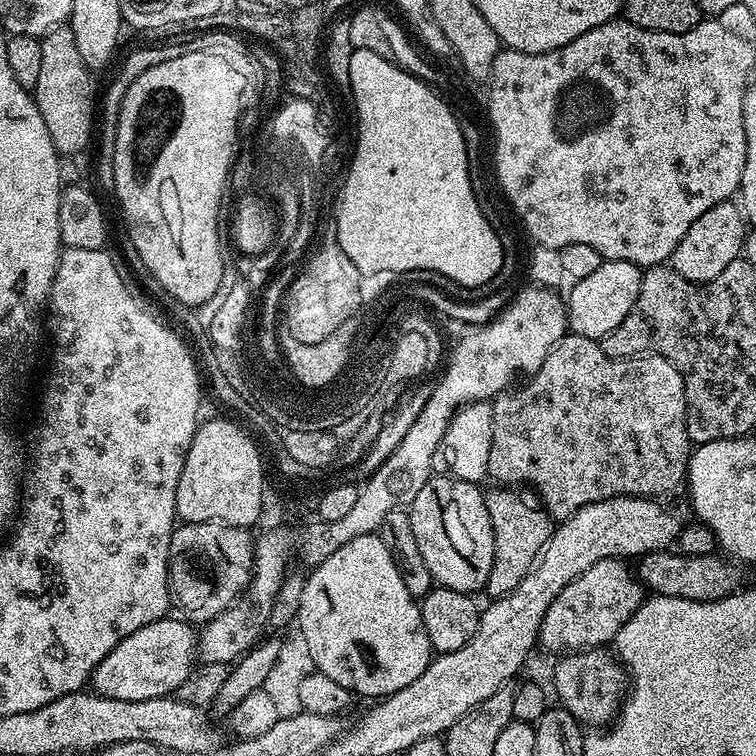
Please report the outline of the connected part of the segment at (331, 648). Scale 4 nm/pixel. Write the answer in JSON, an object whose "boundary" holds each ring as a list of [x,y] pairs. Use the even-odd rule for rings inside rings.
{"boundary":[[[379,535],[346,542],[342,550],[334,550],[326,562],[315,565],[309,572],[312,573],[307,573],[302,590],[298,625],[304,648],[316,663],[313,664],[315,671],[326,674],[326,678],[334,678],[338,686],[346,686],[357,697],[383,698],[410,686],[410,682],[426,670],[434,653],[426,626],[422,626],[420,605],[417,597],[406,590],[392,551],[380,541]]]}

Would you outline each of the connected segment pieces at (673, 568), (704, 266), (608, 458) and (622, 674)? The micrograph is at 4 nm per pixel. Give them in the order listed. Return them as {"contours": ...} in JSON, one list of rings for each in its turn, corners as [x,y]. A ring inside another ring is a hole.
{"contours":[[[[672,550],[648,552],[637,559],[638,568],[634,572],[641,585],[655,595],[690,598],[691,601],[720,600],[737,587],[734,566],[722,559],[715,553],[688,556]]],[[[723,200],[720,204],[710,206],[710,210],[706,210],[706,214],[702,214],[702,218],[698,218],[690,230],[686,230],[682,242],[678,242],[674,250],[670,267],[695,284],[710,282],[718,278],[718,274],[722,274],[730,262],[741,259],[745,235],[746,217],[741,205],[732,200]]],[[[566,334],[552,347],[550,354],[546,354],[546,362],[537,372],[527,377],[528,385],[517,392],[505,391],[491,401],[492,406],[492,437],[490,438],[490,462],[488,476],[496,479],[500,486],[524,486],[540,497],[540,503],[548,511],[553,521],[559,522],[573,516],[582,506],[590,502],[602,502],[615,496],[643,496],[645,498],[664,498],[667,492],[685,483],[688,474],[688,458],[690,455],[690,441],[688,438],[688,403],[684,393],[682,374],[678,374],[676,367],[666,358],[651,354],[637,354],[627,358],[607,356],[600,348],[599,340],[591,340],[585,336]]],[[[607,647],[586,648],[559,657],[556,669],[552,672],[552,684],[562,707],[582,726],[600,730],[611,725],[624,707],[630,680],[626,669]]]]}

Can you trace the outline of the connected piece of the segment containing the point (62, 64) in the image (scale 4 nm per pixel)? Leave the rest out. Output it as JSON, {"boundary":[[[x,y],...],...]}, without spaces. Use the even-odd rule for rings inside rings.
{"boundary":[[[61,26],[50,30],[40,40],[42,46],[42,74],[34,89],[34,99],[46,130],[54,142],[57,153],[67,158],[80,152],[92,140],[92,123],[98,120],[98,92],[92,85],[93,73],[78,54],[78,42],[74,42],[71,27]]]}

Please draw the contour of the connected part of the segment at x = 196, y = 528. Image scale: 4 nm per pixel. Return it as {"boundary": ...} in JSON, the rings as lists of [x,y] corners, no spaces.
{"boundary":[[[216,521],[181,523],[173,528],[168,547],[168,594],[189,621],[213,620],[241,599],[254,575],[254,536],[249,529]]]}

